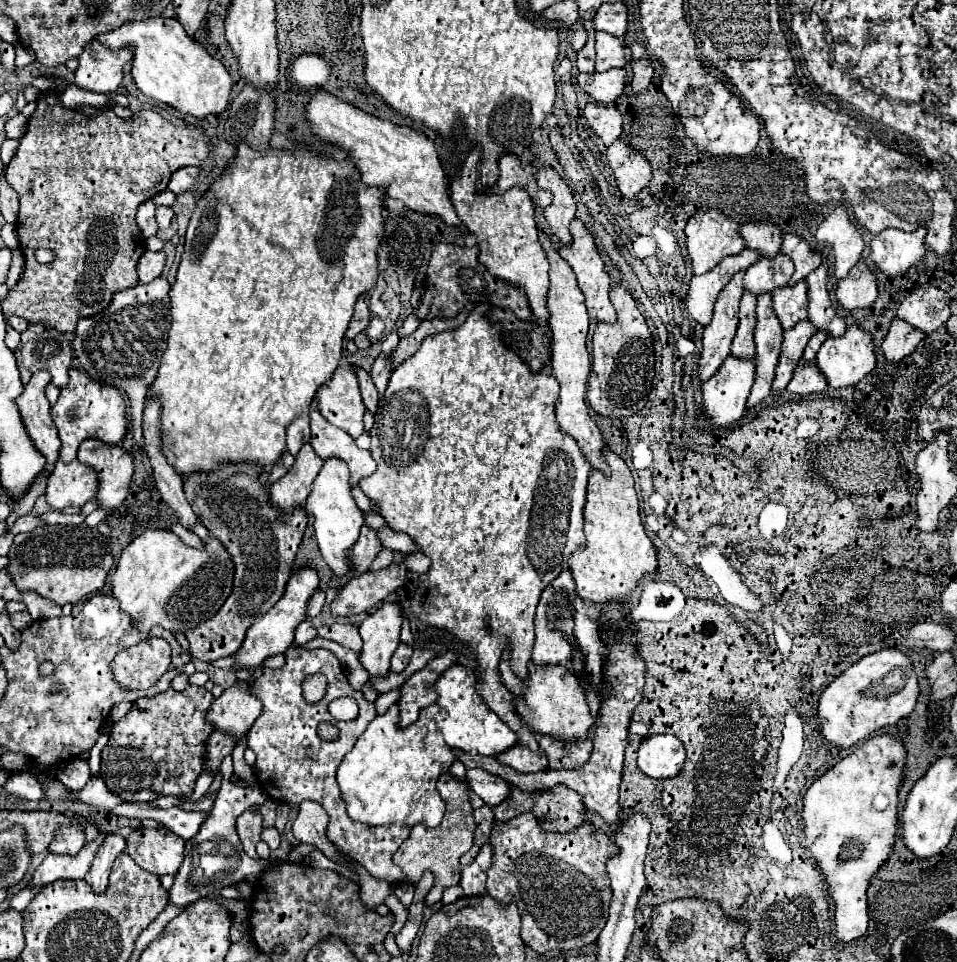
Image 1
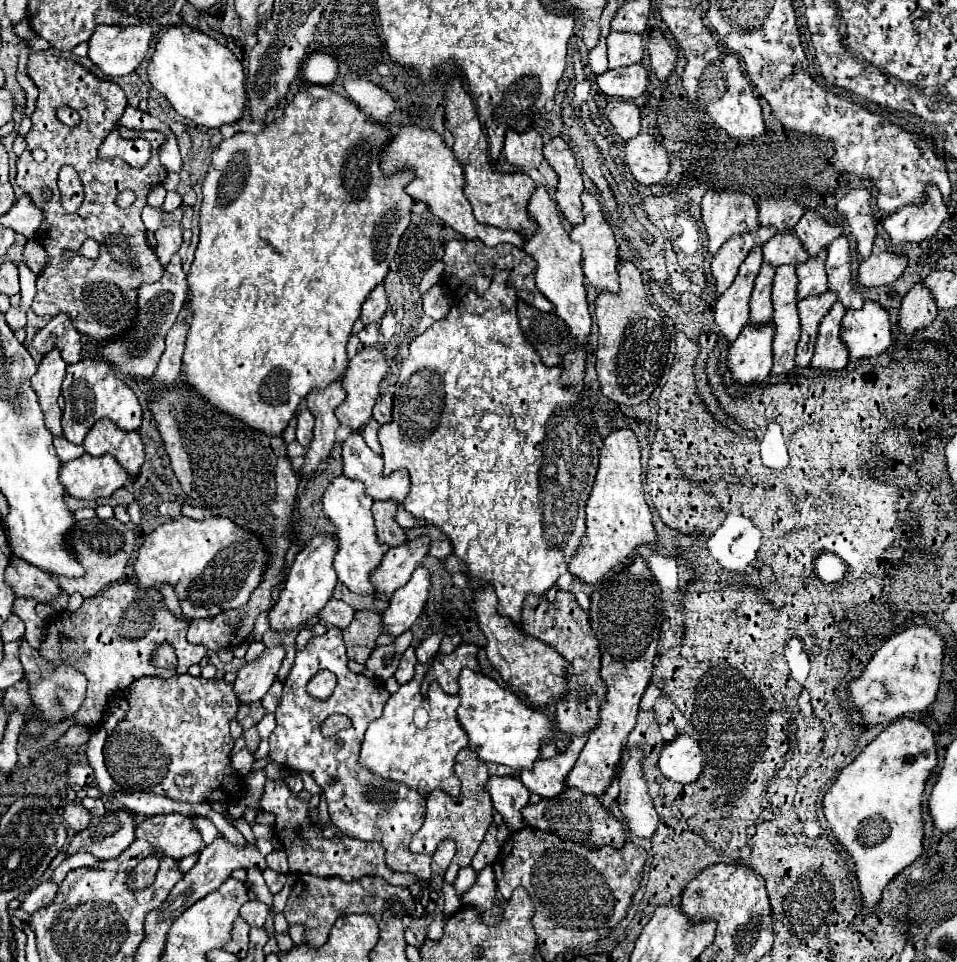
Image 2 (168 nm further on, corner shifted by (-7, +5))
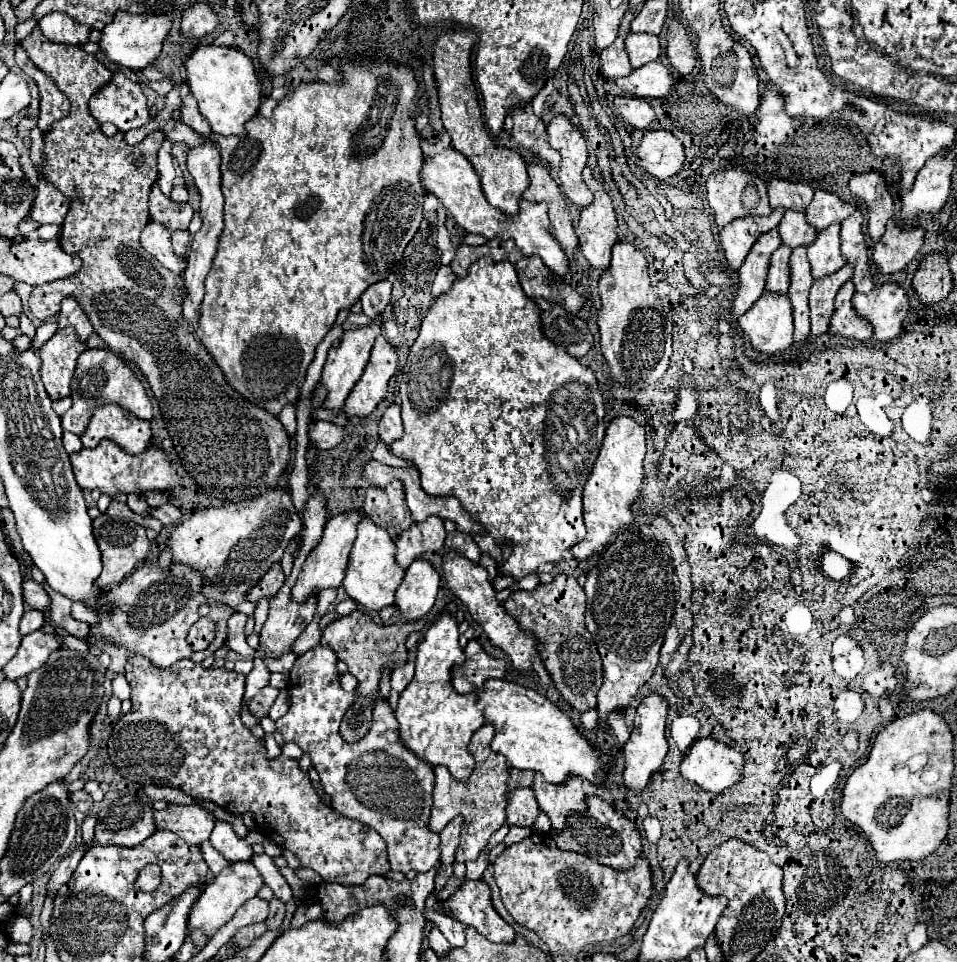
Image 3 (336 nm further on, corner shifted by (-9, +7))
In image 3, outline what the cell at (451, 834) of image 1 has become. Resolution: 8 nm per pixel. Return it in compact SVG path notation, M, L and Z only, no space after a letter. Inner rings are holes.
M484 723L480 729L474 731L474 743L470 743L470 753L476 759L474 773L466 781L452 779L450 771L446 767L434 767L436 773L436 787L434 787L434 807L430 815L430 829L434 833L440 833L446 823L450 823L456 815L464 817L462 827L462 839L460 847L456 851L458 861L472 861L478 859L480 851L486 847L490 835L498 831L506 821L506 793L508 793L508 761L504 755L496 755L490 749L492 741L492 727L490 723Z

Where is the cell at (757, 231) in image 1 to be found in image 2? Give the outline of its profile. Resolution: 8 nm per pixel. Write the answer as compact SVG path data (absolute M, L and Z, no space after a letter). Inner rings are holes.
M762 199L758 203L760 225L774 225L778 233L792 231L798 219L804 215L804 209L798 201L792 199Z

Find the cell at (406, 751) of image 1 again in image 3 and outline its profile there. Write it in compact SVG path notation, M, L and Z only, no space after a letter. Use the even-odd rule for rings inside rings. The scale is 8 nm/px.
M442 613L418 641L416 675L400 695L396 719L400 723L400 739L414 755L432 767L446 765L456 779L468 779L474 769L468 743L472 733L484 725L484 713L476 707L474 693L460 695L452 687L452 671L464 663L458 635L456 621L448 613Z

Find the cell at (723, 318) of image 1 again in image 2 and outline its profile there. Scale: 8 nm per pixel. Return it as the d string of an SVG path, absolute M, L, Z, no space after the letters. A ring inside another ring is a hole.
M754 247L740 265L734 283L718 297L714 305L716 325L720 327L720 333L726 337L728 343L732 343L748 323L748 299L760 265L762 265L762 249Z

